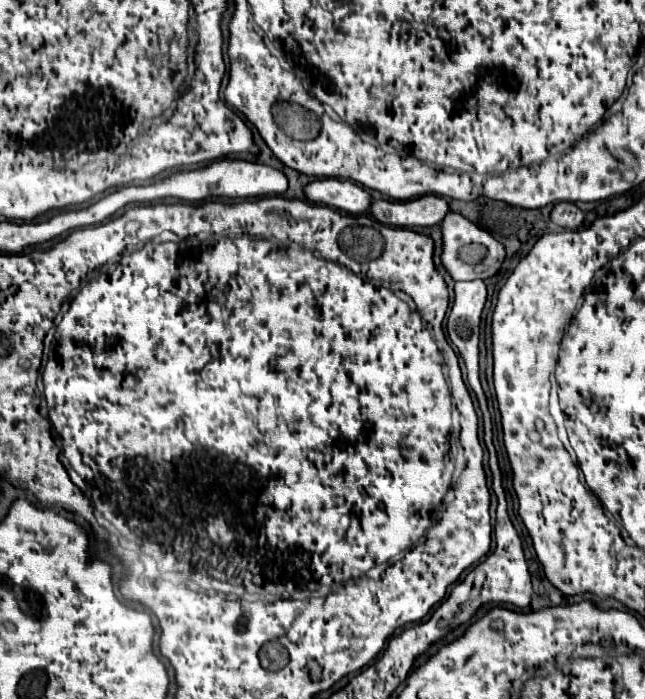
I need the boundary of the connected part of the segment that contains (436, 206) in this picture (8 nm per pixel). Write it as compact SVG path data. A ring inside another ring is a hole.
M420 196L416 200L378 200L370 208L372 216L390 226L414 228L414 226L434 226L442 224L450 206L440 196Z

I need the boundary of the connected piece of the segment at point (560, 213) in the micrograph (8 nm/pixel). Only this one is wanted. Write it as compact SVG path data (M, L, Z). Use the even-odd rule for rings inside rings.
M558 202L550 218L560 228L568 228L568 230L578 230L584 224L584 212L572 202Z

